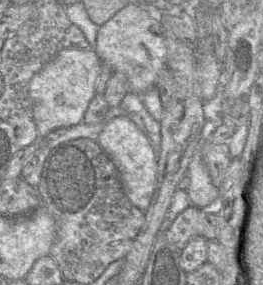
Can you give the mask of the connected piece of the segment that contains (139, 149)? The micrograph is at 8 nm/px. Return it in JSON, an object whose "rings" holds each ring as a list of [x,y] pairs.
{"rings":[[[117,117],[104,127],[97,142],[116,166],[129,201],[145,212],[153,197],[157,178],[157,154],[148,137],[129,119]]]}

